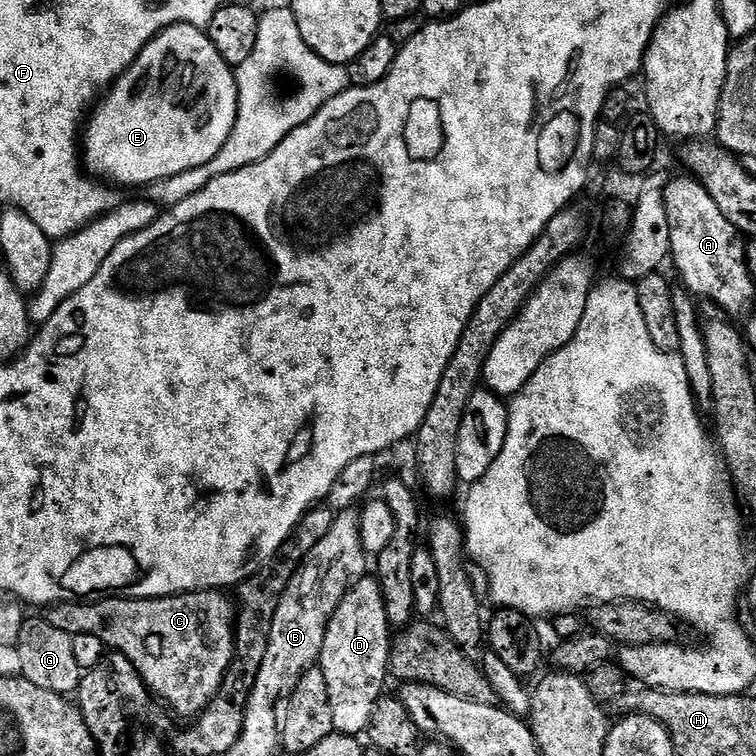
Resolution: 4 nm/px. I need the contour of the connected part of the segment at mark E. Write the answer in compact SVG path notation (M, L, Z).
M175 24L166 29L165 32L159 32L144 49L129 68L127 68L119 80L115 81L103 93L102 99L91 109L86 123L82 128L82 164L85 169L97 181L107 182L112 186L121 186L125 184L128 188L136 188L139 184L151 186L157 184L159 180L169 180L186 170L194 170L198 166L206 166L215 156L226 146L230 134L236 125L236 115L240 105L240 84L238 83L237 73L234 68L224 60L219 50L215 48L214 42L208 36L203 27L195 24Z

